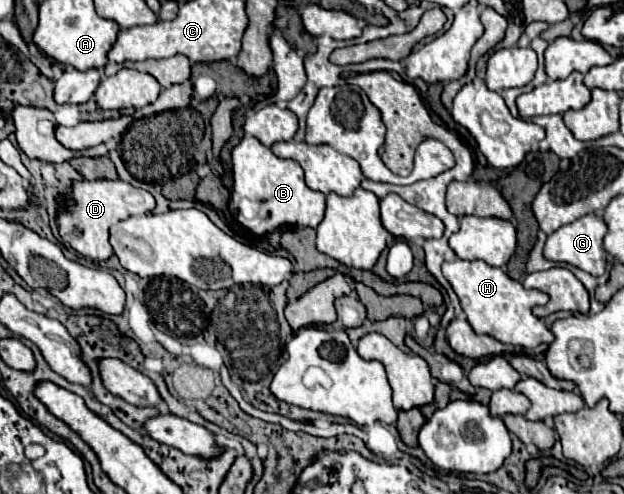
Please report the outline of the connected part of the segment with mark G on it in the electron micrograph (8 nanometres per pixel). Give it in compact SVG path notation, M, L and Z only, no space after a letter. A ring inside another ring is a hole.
M585 215L585 217L579 217L577 221L573 223L567 223L563 225L561 229L557 229L555 233L551 233L545 241L545 251L543 255L549 259L549 261L555 261L555 263L569 263L569 265L575 265L587 273L591 273L593 277L599 277L605 273L605 259L607 259L607 253L603 249L603 237L607 233L607 225L601 217L597 215Z

